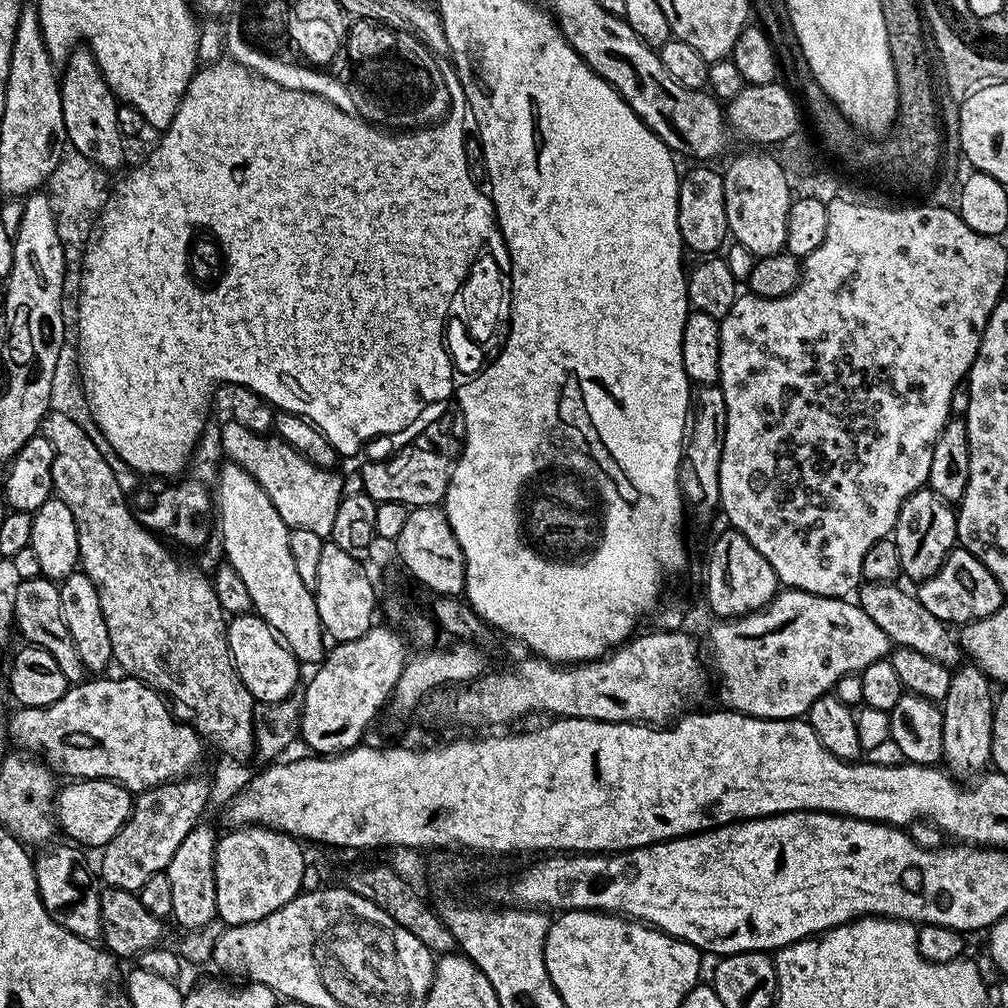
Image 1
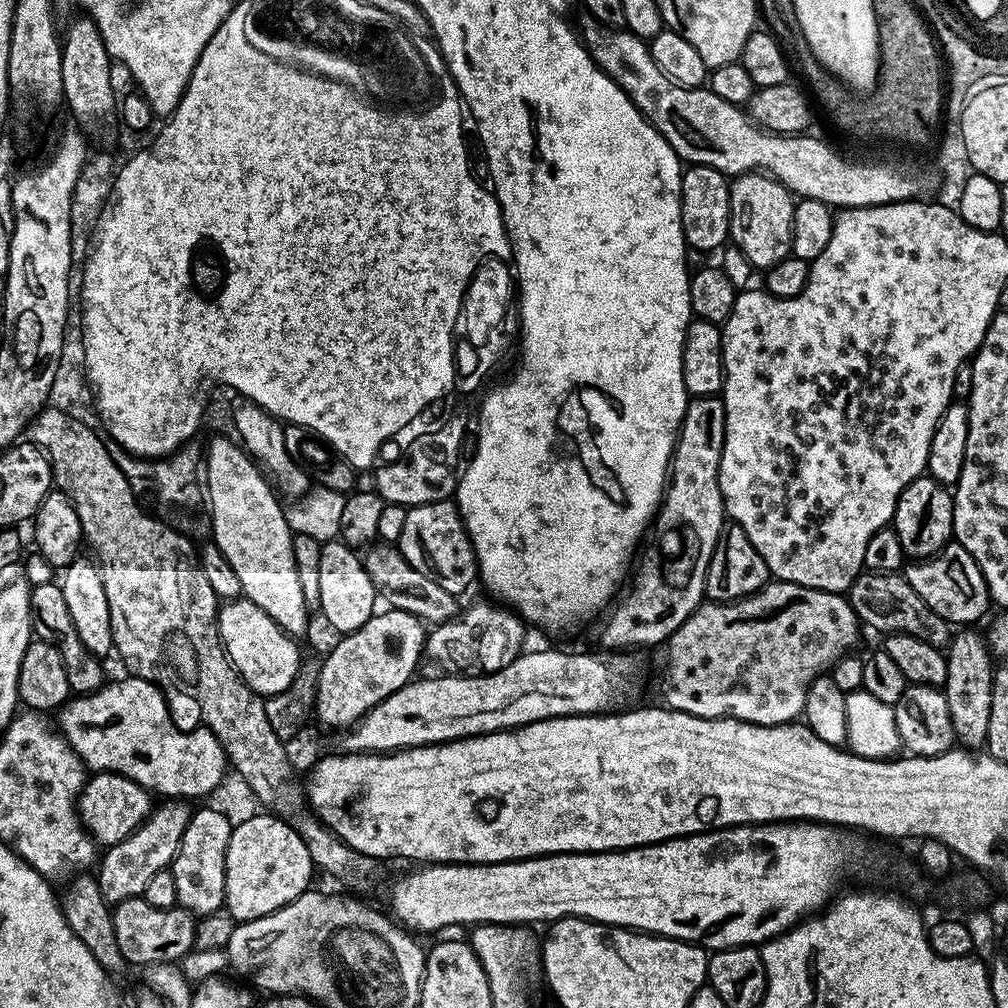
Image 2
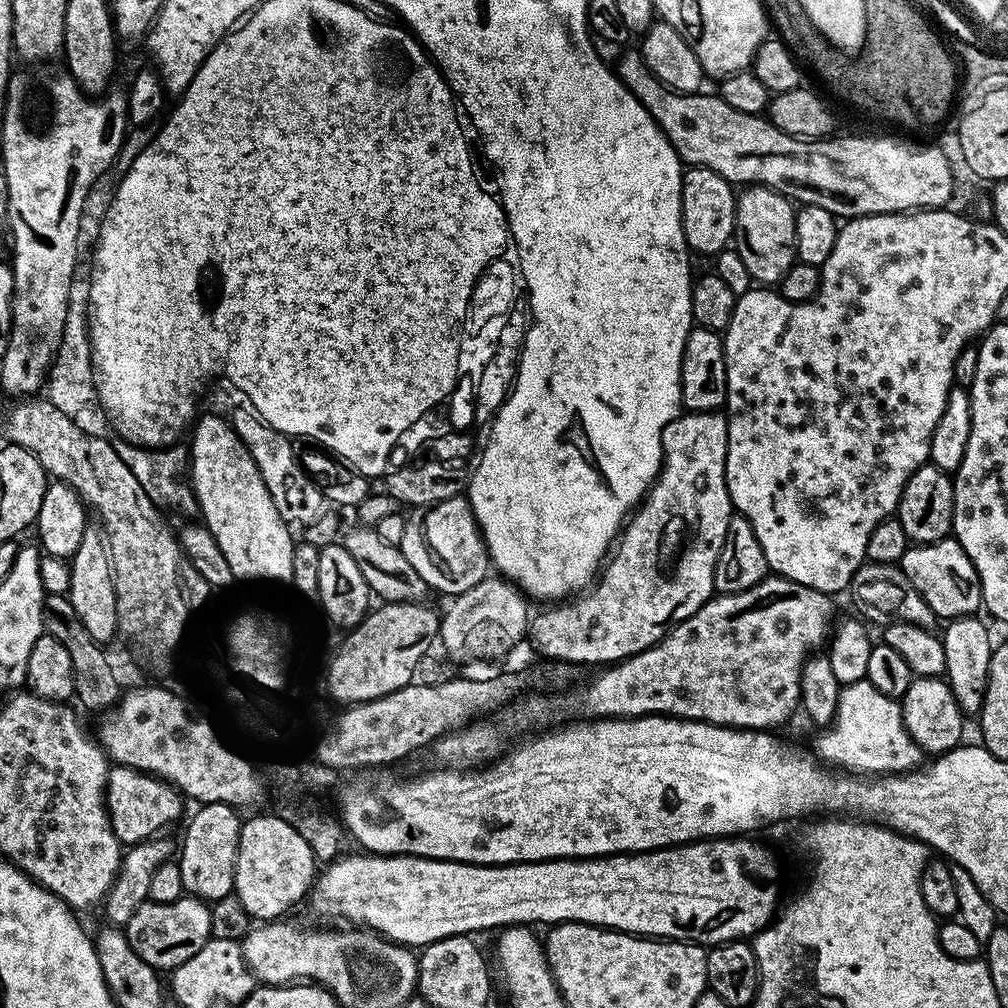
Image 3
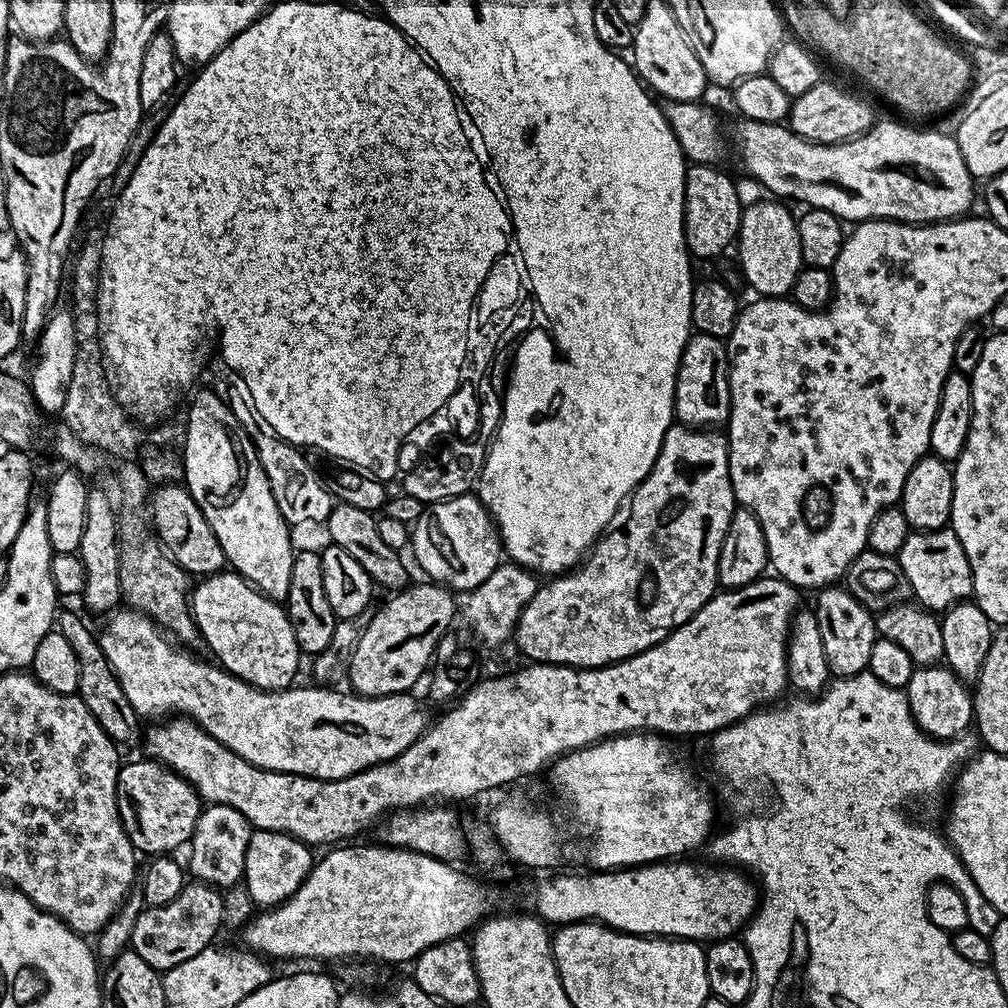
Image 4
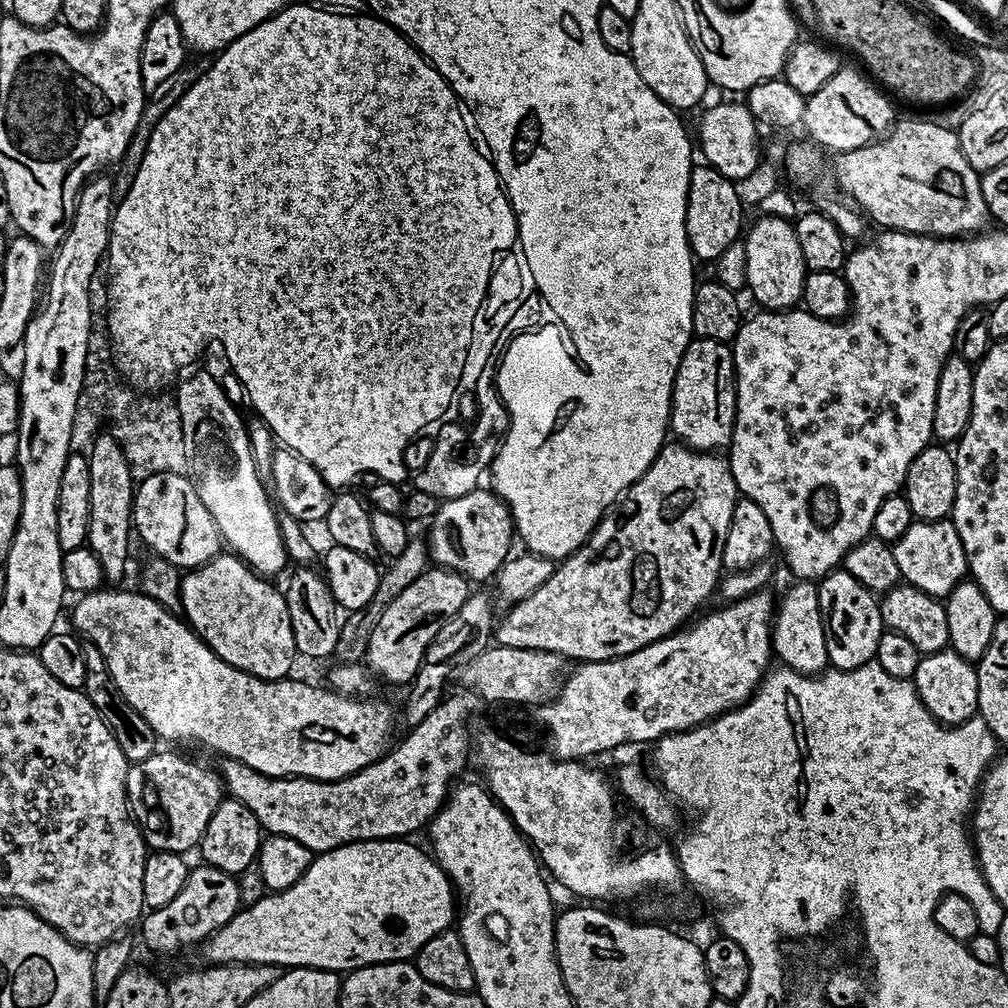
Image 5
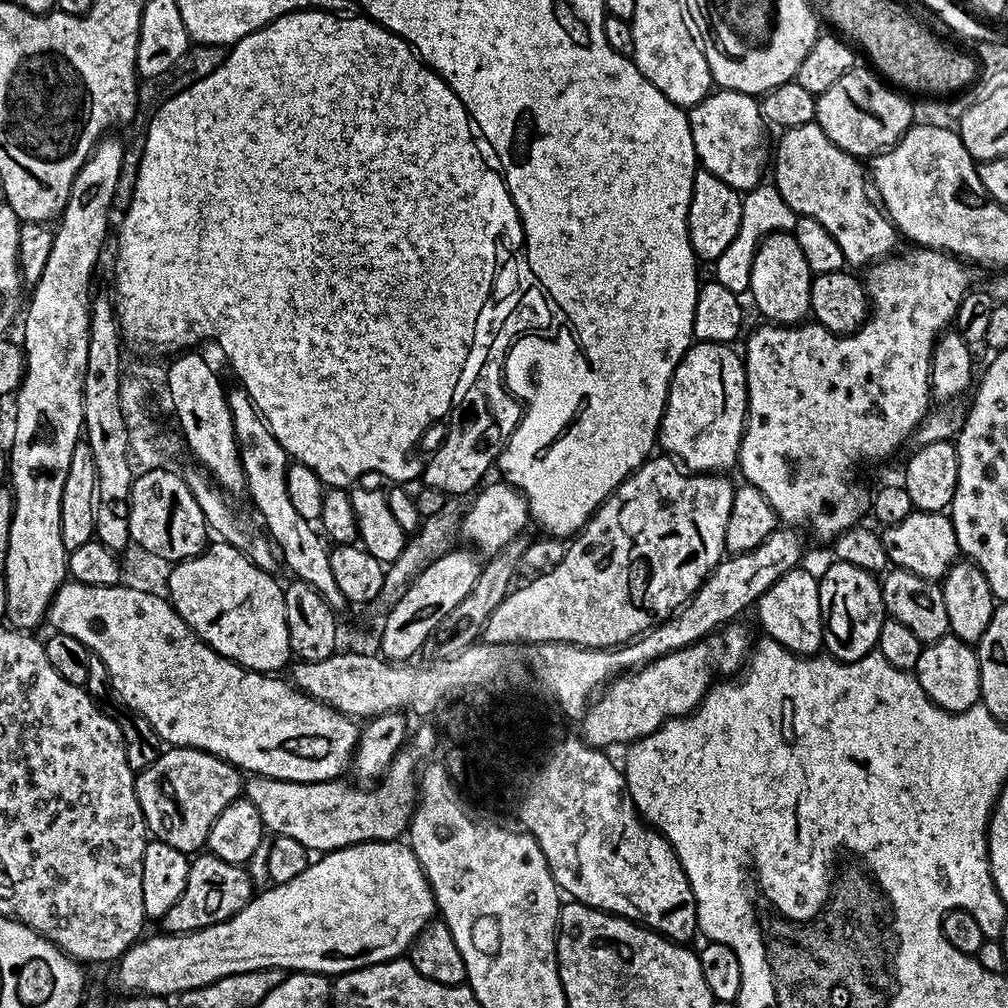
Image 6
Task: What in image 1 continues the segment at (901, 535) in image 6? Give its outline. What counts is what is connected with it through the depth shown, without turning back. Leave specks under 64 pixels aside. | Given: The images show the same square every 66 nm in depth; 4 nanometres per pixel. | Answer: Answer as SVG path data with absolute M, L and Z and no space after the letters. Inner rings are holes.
M962 547L953 548L944 560L944 565L933 576L919 581L914 595L926 606L935 618L943 620L948 626L963 626L974 620L981 620L994 614L1006 603L1006 593L998 586L994 574Z

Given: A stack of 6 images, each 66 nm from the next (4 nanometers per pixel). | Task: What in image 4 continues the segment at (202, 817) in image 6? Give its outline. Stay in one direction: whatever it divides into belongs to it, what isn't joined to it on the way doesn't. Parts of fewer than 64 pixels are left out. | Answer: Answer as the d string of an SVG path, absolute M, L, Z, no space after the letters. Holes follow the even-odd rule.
M143 758L144 760L132 760L129 762L121 763L120 773L118 774L118 814L122 818L122 826L126 830L126 834L130 838L132 847L136 849L137 853L144 854L144 852L152 852L148 854L172 854L175 853L175 848L183 849L185 845L189 843L196 829L196 823L200 817L202 811L202 801L200 796L196 793L196 789L193 788L190 782L186 782L177 772L172 771L171 768L168 768L164 764L160 763L158 760L151 758Z

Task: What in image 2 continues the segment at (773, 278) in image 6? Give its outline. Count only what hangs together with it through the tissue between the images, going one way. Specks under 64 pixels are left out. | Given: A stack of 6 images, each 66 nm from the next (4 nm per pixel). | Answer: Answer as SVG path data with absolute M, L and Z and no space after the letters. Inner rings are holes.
M757 171L746 172L729 183L731 243L751 262L753 269L767 270L792 255L792 227L794 226L793 193L783 188L774 177Z

